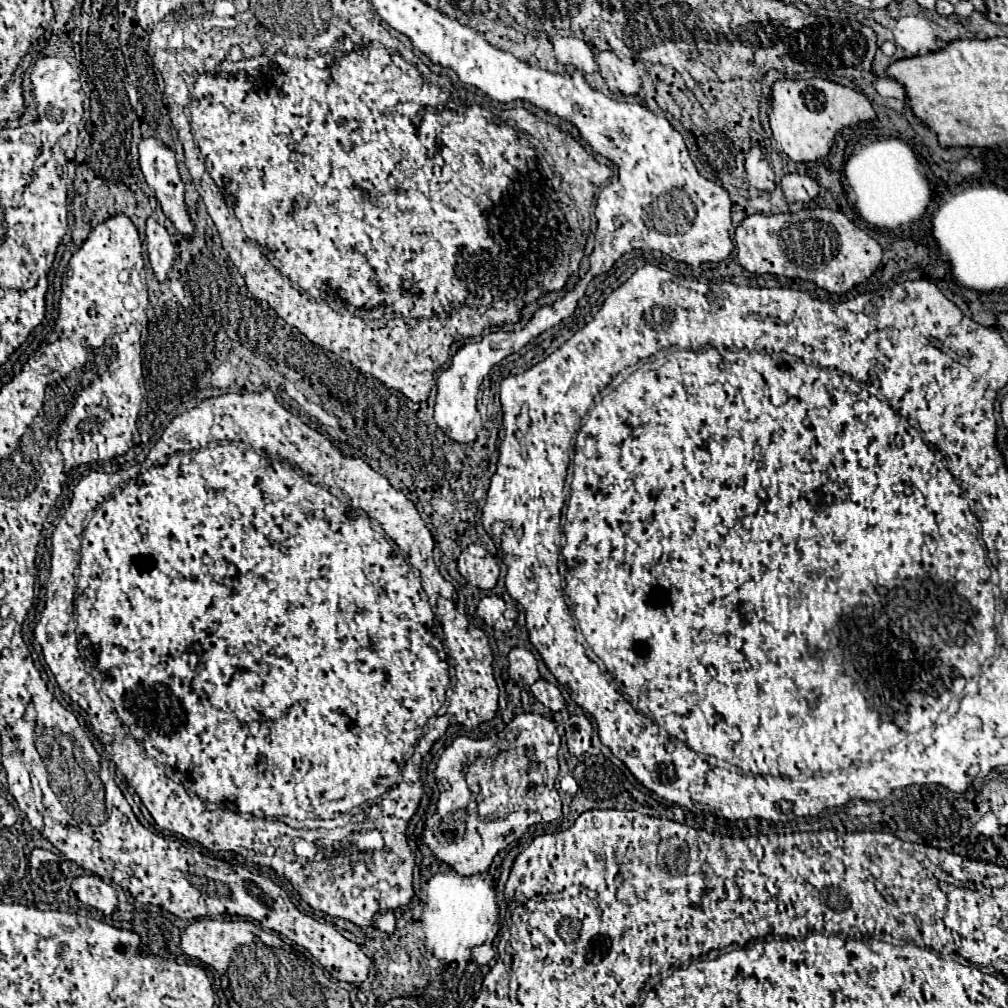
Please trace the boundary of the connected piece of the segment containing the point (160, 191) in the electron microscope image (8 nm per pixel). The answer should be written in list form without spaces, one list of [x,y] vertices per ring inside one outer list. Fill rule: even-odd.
[[[150,136],[150,138],[142,138],[140,144],[138,144],[138,150],[140,150],[140,170],[148,182],[148,186],[154,190],[156,194],[156,200],[160,202],[162,206],[162,212],[166,214],[166,218],[176,226],[178,234],[184,236],[186,240],[194,240],[196,238],[196,224],[194,220],[190,218],[190,212],[188,212],[188,204],[184,200],[184,182],[180,178],[180,172],[178,172],[178,162],[176,162],[176,154],[170,146],[166,146],[160,138],[156,136]]]

